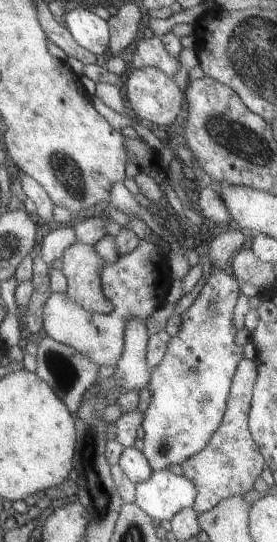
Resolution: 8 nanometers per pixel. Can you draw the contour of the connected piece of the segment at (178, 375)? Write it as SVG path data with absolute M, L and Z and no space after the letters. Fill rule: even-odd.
M212 269L198 299L182 313L182 331L170 337L162 363L152 371L152 399L146 409L146 447L142 451L154 471L184 465L204 451L216 437L220 425L224 425L234 379L244 361L244 347L236 343L238 327L234 325L234 309L240 295L240 279L236 275L224 269Z

